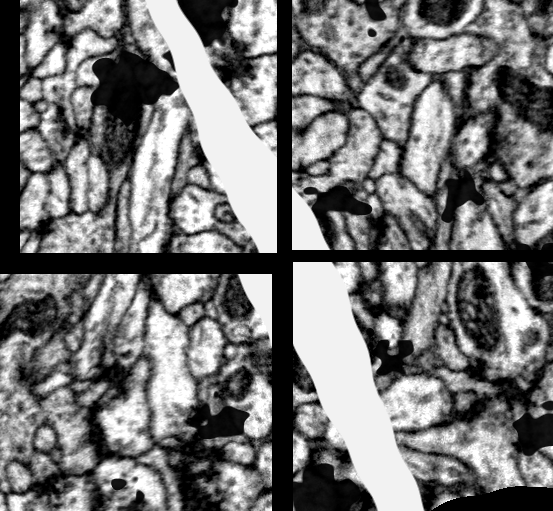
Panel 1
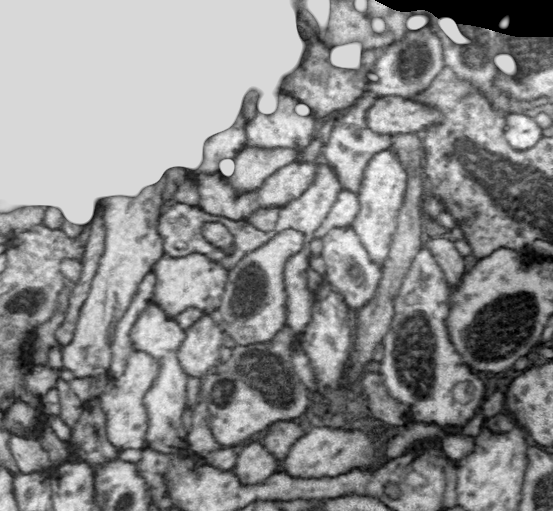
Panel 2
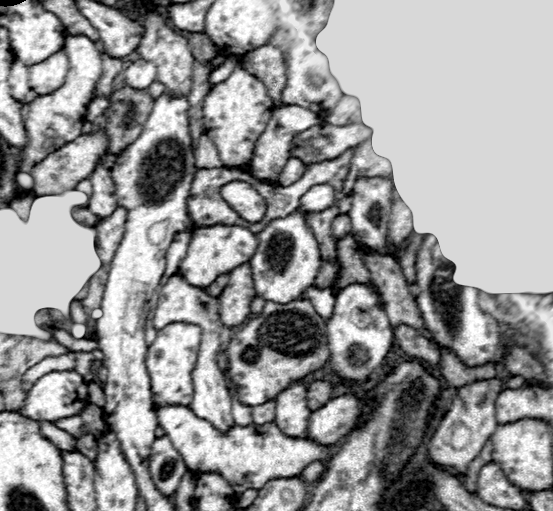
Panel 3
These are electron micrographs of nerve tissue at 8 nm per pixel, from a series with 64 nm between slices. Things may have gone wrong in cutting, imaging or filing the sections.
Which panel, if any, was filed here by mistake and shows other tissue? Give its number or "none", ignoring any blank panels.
none

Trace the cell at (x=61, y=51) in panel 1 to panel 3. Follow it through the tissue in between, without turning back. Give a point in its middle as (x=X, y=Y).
(x=49, y=76)

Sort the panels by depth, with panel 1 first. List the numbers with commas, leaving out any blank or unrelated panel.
1, 2, 3

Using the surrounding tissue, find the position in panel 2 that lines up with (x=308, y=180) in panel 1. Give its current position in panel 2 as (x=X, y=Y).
(x=248, y=234)

